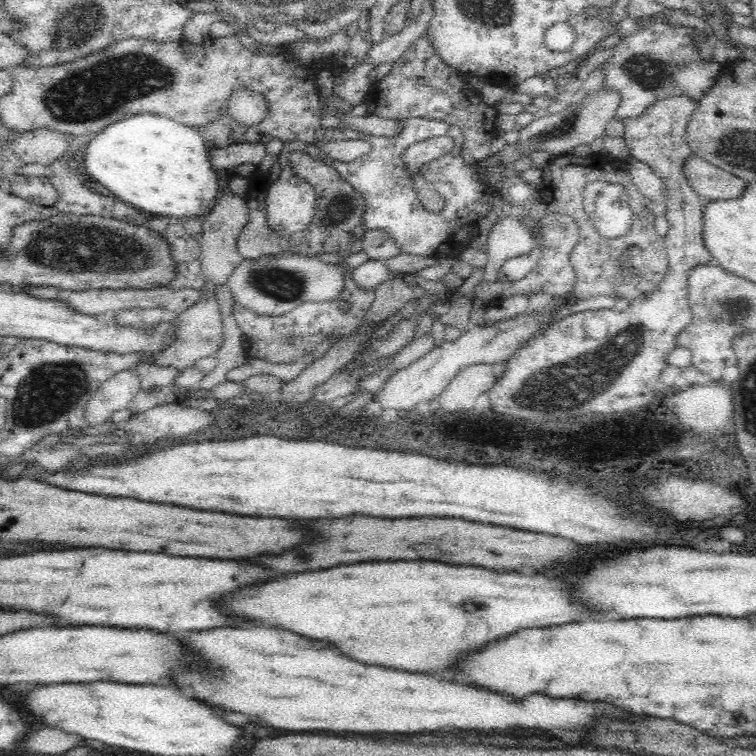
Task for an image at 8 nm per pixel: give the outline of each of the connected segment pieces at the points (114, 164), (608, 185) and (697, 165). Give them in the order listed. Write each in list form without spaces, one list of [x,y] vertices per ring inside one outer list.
[[[156,113],[125,116],[87,138],[86,143],[84,168],[90,180],[106,186],[122,202],[140,210],[160,214],[160,217],[169,216],[173,220],[205,216],[221,193],[219,179],[222,172],[211,167],[210,151],[202,135],[166,116]]]
[[[596,180],[582,189],[583,207],[600,236],[624,236],[632,226],[630,196],[617,183]]]
[[[688,157],[683,173],[699,196],[713,201],[738,198],[748,188],[748,182],[700,157]]]

